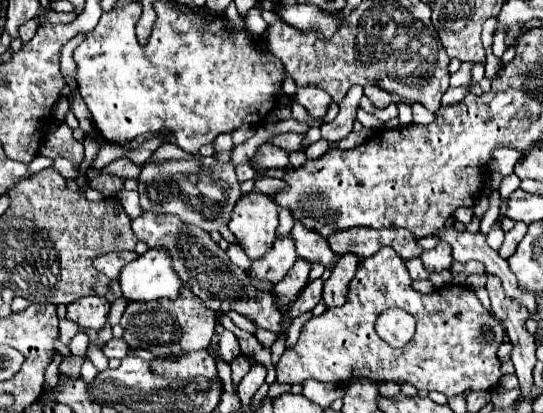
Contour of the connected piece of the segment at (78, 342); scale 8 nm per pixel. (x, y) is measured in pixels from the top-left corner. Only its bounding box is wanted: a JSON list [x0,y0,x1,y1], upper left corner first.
[71,331,89,355]

